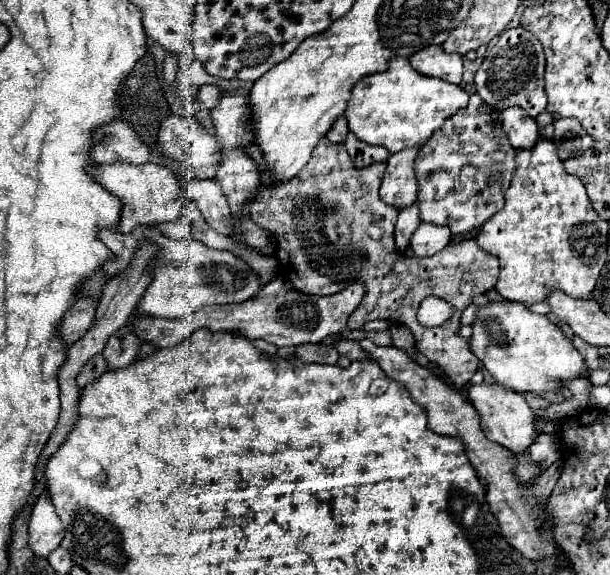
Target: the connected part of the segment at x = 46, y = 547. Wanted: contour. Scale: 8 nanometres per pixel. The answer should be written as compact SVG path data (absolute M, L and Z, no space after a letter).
M43 493L31 513L29 521L29 543L35 555L47 557L55 547L59 547L63 539L63 527L61 519L51 503L51 497Z

